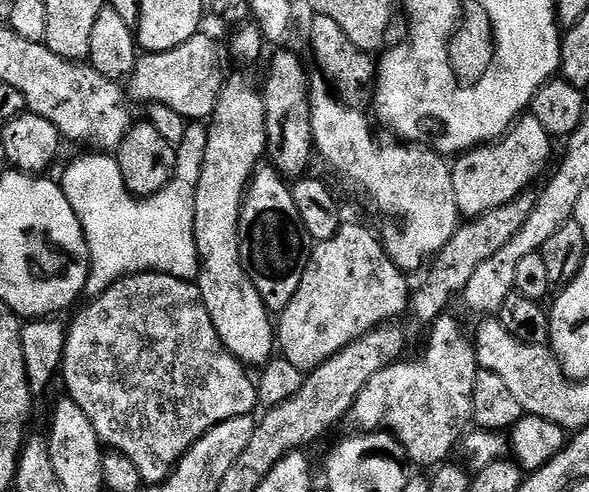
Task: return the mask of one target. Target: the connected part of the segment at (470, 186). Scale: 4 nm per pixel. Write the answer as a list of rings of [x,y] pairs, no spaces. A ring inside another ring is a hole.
[[[524,114],[511,125],[502,138],[486,145],[462,153],[451,164],[453,178],[453,198],[457,198],[459,215],[463,218],[474,218],[493,210],[497,206],[505,206],[514,196],[528,191],[531,183],[543,172],[547,159],[551,156],[553,138],[537,122],[537,118]]]

